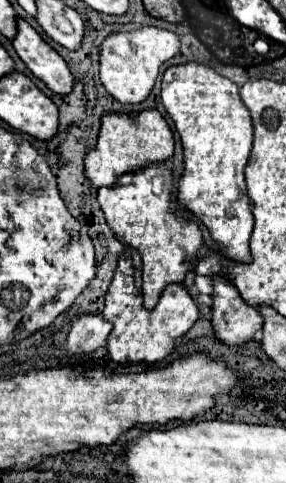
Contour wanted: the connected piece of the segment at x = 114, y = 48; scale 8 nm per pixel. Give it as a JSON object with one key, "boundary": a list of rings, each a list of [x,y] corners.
{"boundary":[[[143,26],[109,34],[99,52],[99,76],[105,90],[123,104],[139,104],[153,90],[159,66],[179,52],[179,38],[171,30]]]}

